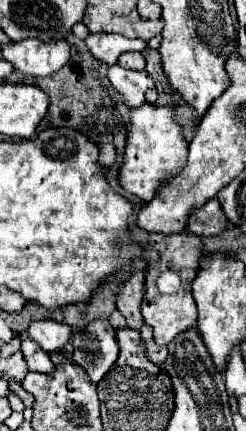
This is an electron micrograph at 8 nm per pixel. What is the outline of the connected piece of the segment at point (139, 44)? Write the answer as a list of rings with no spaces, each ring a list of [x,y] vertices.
[[[91,33],[87,39],[85,39],[89,51],[93,53],[93,57],[105,61],[107,65],[113,65],[117,63],[119,55],[121,53],[127,53],[127,51],[141,51],[143,47],[147,47],[145,41],[139,41],[139,39],[127,39],[125,35],[119,35],[119,33]]]

